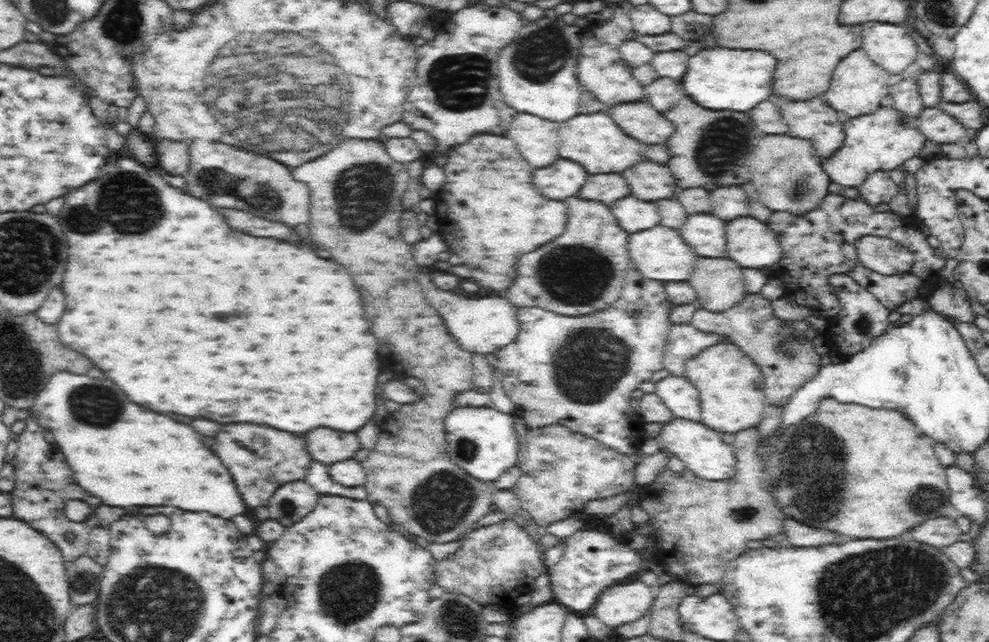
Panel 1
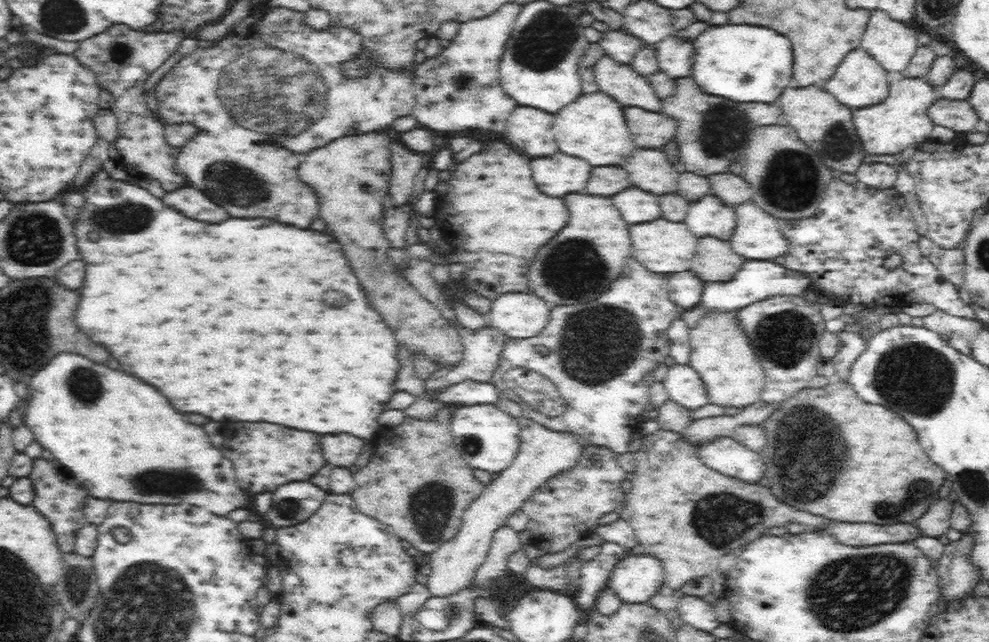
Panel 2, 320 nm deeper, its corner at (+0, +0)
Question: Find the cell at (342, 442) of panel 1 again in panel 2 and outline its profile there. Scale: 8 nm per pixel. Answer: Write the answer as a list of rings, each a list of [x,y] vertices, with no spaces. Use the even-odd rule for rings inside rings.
[[[326,434],[326,436],[320,436],[320,448],[322,448],[322,456],[328,464],[346,468],[356,462],[366,441],[368,440],[360,440],[360,438],[354,438],[348,434],[340,434],[340,436]]]

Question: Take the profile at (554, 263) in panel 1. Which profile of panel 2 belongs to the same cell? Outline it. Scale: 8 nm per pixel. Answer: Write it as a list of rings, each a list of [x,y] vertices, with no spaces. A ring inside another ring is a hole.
[[[572,194],[564,202],[570,212],[568,226],[536,252],[528,268],[528,292],[554,307],[576,306],[600,298],[633,254],[628,224],[610,198]]]

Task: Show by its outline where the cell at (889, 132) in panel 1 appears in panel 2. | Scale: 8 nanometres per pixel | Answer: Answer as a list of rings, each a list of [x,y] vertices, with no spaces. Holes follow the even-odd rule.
[[[905,78],[890,84],[889,96],[882,104],[852,110],[852,122],[861,144],[860,151],[876,156],[896,156],[915,143],[926,143],[935,126],[928,118],[927,110],[937,102],[937,94],[923,79]]]

